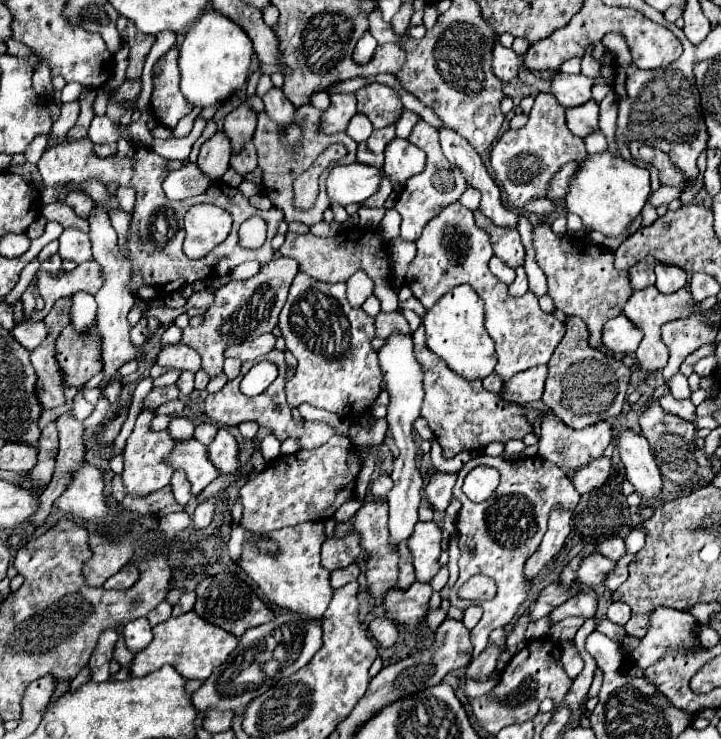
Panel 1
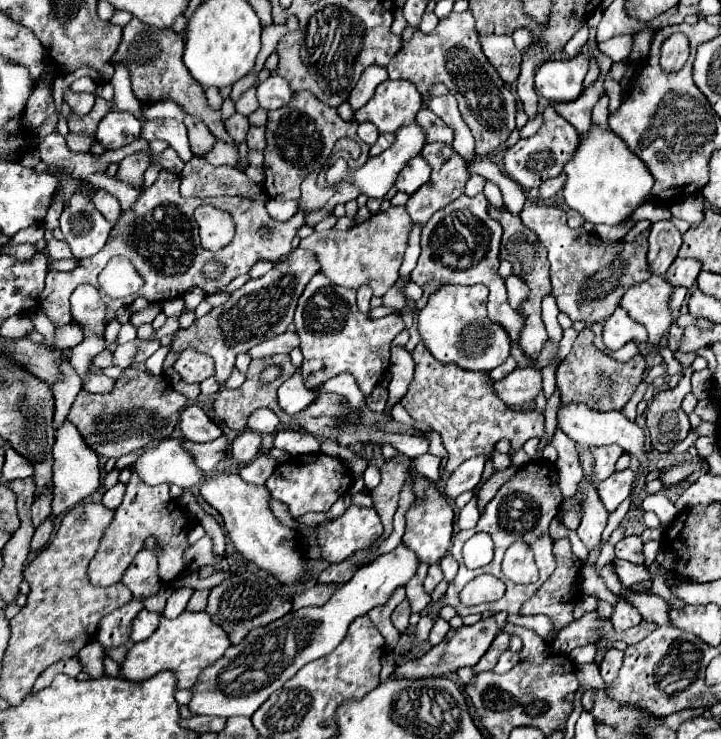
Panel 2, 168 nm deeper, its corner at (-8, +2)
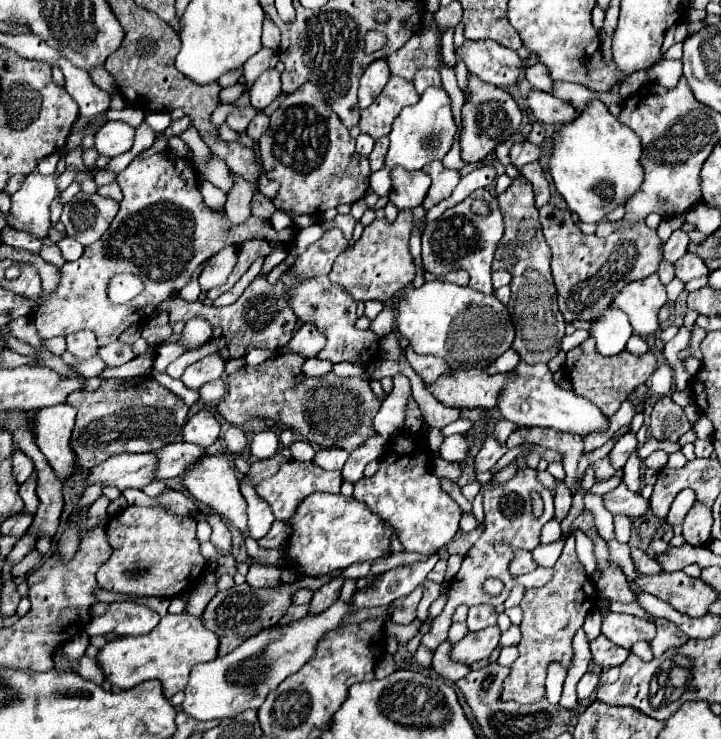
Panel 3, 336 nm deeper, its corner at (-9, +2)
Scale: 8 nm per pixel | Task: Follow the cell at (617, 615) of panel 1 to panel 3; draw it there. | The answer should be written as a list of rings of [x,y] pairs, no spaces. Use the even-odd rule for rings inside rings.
[[[609,613],[603,617],[601,633],[623,649],[631,649],[637,641],[651,641],[655,637],[655,625],[623,613]]]

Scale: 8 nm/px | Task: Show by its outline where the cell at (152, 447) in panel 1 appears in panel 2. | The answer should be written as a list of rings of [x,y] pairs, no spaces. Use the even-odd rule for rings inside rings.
[[[132,473],[126,493],[118,509],[114,511],[112,523],[104,529],[102,541],[98,545],[98,553],[92,557],[88,565],[88,577],[94,587],[110,587],[120,581],[126,567],[132,563],[134,555],[142,549],[144,539],[154,535],[158,543],[164,547],[162,557],[158,557],[158,575],[164,583],[172,581],[180,573],[184,573],[182,553],[188,547],[188,527],[190,517],[183,508],[176,510],[176,503],[170,497],[170,485],[150,487],[144,481],[138,481],[138,473]]]

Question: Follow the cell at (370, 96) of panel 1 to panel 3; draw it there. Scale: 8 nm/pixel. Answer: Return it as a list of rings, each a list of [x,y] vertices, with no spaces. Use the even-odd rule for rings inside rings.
[[[391,77],[381,95],[361,111],[359,129],[361,133],[379,139],[391,133],[391,125],[395,117],[401,113],[403,107],[415,105],[419,101],[419,93],[415,91],[413,83],[403,77]]]

